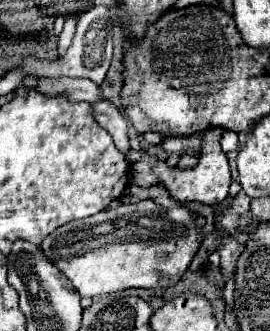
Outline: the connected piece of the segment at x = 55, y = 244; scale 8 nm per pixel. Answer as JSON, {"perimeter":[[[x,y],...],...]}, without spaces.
{"perimeter":[[[144,199],[130,205],[120,205],[118,209],[104,209],[92,217],[70,221],[58,231],[52,231],[40,245],[42,253],[70,279],[80,297],[96,297],[106,293],[124,291],[130,287],[154,289],[176,283],[188,263],[192,261],[196,249],[200,247],[202,235],[194,223],[194,213],[184,207],[164,209],[152,199]]]}

